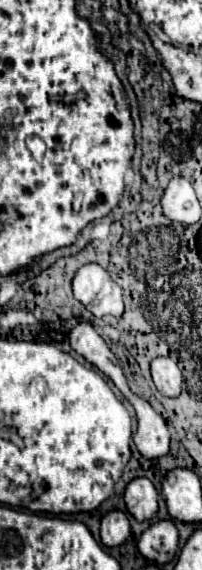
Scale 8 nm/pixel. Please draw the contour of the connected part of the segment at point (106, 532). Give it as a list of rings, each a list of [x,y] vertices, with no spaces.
[[[112,510],[102,518],[100,540],[104,546],[120,546],[130,536],[130,524],[124,512]]]

